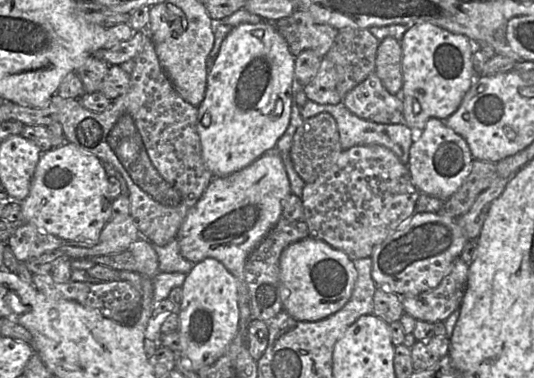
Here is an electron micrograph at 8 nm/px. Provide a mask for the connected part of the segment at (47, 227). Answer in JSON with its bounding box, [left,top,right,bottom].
[22,142,111,240]

